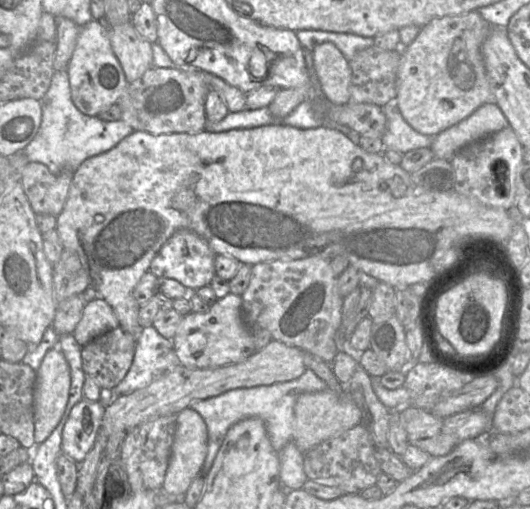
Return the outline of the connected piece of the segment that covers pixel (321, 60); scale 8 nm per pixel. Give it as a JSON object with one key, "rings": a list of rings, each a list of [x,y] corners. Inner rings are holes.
{"rings":[[[332,42],[317,45],[311,54],[323,95],[334,104],[347,103],[352,78],[349,61]]]}

